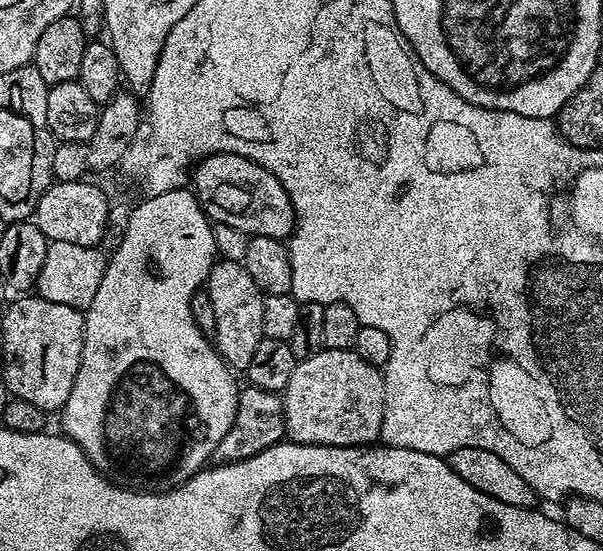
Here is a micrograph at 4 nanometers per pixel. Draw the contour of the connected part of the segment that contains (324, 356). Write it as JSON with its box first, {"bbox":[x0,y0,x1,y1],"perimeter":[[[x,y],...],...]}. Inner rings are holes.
{"bbox":[283,349,385,445],"perimeter":[[[320,349],[315,355],[298,361],[283,390],[285,432],[298,445],[372,445],[381,437],[385,414],[385,378],[376,365],[367,363],[353,349]]]}

